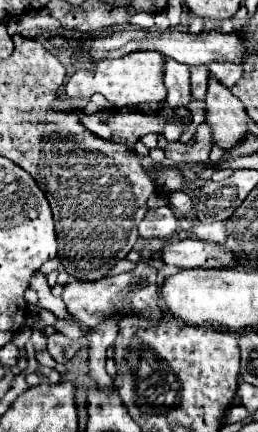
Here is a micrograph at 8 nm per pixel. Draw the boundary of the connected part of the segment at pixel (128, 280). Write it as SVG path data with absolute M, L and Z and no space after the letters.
M139 261L131 271L115 275L115 277L105 277L95 283L79 281L79 279L69 279L65 291L63 291L63 301L67 305L69 315L73 315L75 321L87 327L99 325L103 319L121 319L127 315L143 315L143 319L163 319L163 311L159 309L159 297L157 297L157 269L149 265L147 261Z

